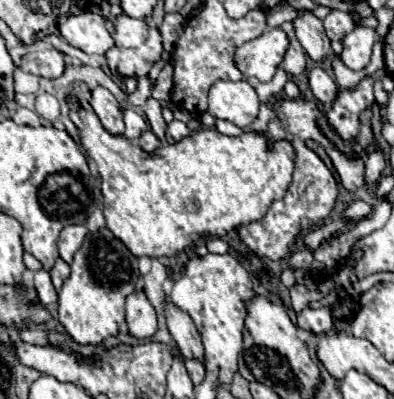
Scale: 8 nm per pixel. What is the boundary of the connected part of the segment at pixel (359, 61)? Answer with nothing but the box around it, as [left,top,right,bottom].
[342,27,376,71]

